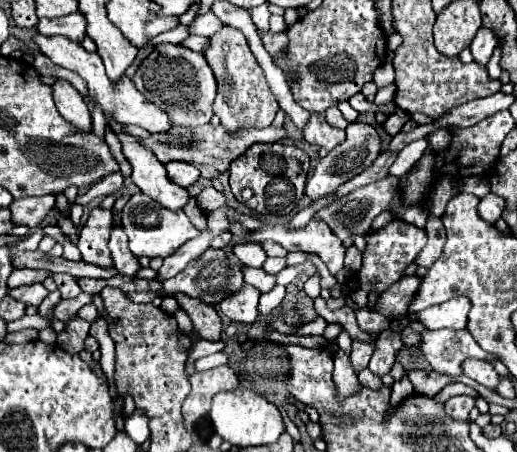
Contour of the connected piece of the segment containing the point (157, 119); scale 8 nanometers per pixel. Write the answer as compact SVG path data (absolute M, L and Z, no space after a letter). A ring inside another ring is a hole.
M34 34L34 42L38 44L40 52L46 54L54 64L76 72L86 82L88 96L92 98L92 102L96 102L104 110L104 114L112 116L116 122L120 122L120 124L136 124L136 126L142 126L148 132L162 132L162 130L170 128L168 114L164 110L160 110L158 106L150 106L150 102L136 90L134 82L126 74L118 82L108 78L98 52L86 52L80 44L76 44L76 42L68 40L68 38L62 38L62 36Z

